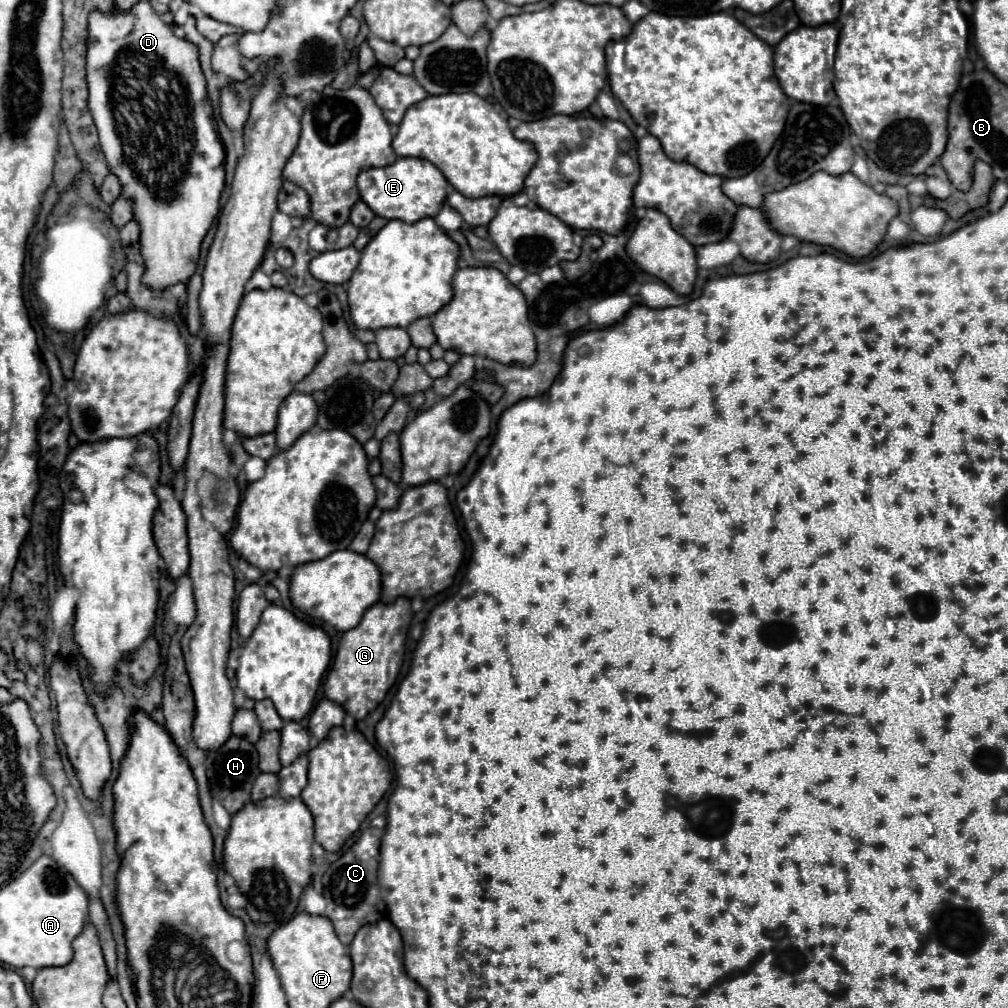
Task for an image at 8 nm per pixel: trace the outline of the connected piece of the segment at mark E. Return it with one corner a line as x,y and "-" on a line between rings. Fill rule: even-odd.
399,157
393,165
361,171
357,177
357,187
361,199
375,215
385,219
401,219
405,223
415,223
423,217
435,217
449,191
449,183
443,173
431,161
415,157

